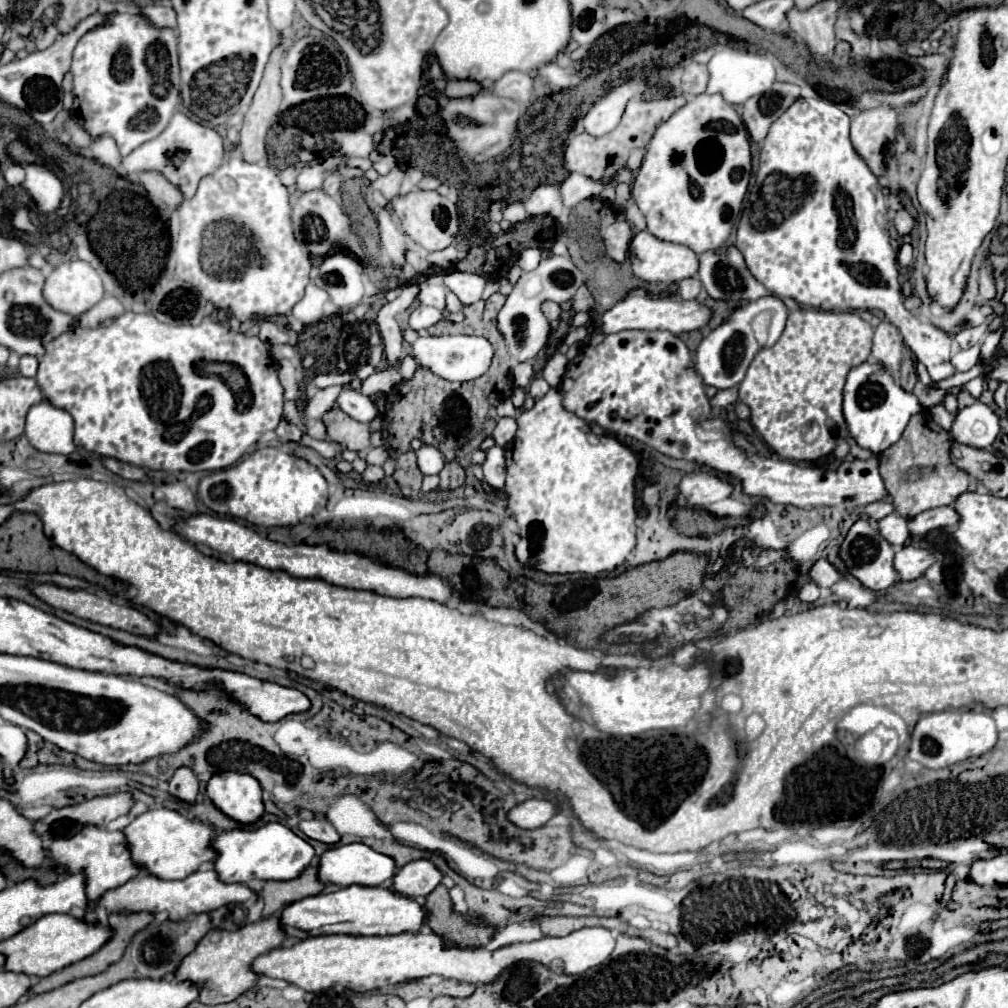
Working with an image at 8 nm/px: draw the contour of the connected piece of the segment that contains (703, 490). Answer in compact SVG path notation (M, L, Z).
M695 472L679 482L679 494L691 508L707 508L709 504L723 500L731 494L733 486L709 472Z

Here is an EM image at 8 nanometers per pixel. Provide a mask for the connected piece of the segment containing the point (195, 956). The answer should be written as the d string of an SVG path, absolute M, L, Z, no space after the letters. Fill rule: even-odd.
M277 916L245 924L233 932L219 930L219 928L209 930L203 936L203 940L197 944L197 948L181 960L179 968L175 970L175 978L177 980L191 980L191 984L199 984L199 1002L203 1002L203 1004L231 1002L239 994L249 990L255 984L255 980L259 978L249 968L251 962L257 956L281 946L283 938L285 938L285 934L281 930Z

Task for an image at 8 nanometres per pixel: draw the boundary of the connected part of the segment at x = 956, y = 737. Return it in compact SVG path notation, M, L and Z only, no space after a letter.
M974 704L967 710L945 710L945 712L933 712L923 716L911 736L909 746L909 758L917 760L925 768L947 768L955 762L963 762L971 756L981 756L989 752L997 744L997 726L991 714L982 712L985 707Z

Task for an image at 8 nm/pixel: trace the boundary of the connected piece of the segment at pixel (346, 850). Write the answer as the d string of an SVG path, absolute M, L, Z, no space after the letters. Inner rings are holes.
M347 844L347 846L335 846L329 848L327 852L321 854L319 860L319 880L323 884L335 884L335 886L351 886L351 884L359 884L359 886L379 886L387 880L391 880L395 874L395 862L385 856L375 852L373 848L365 846L365 844Z

